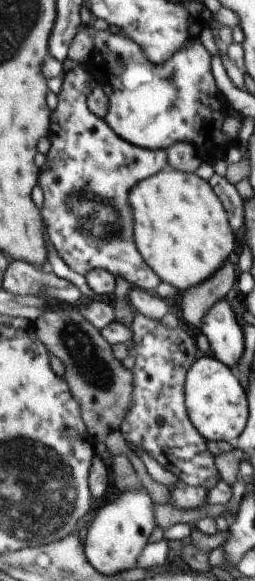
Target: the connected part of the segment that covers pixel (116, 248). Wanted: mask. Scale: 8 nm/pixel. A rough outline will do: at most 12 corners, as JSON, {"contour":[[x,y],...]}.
{"contour":[[69,70],[38,172],[59,257],[154,293],[128,195],[168,164],[88,106]]}

